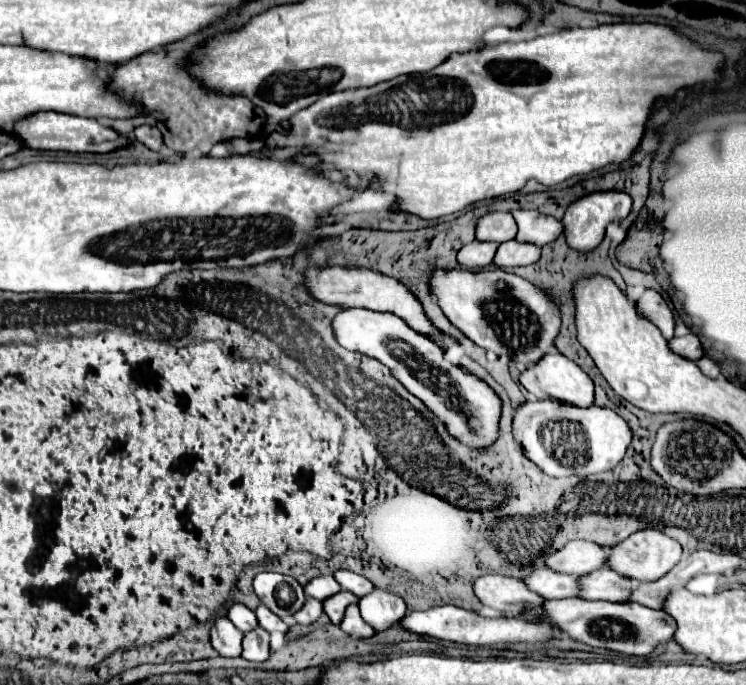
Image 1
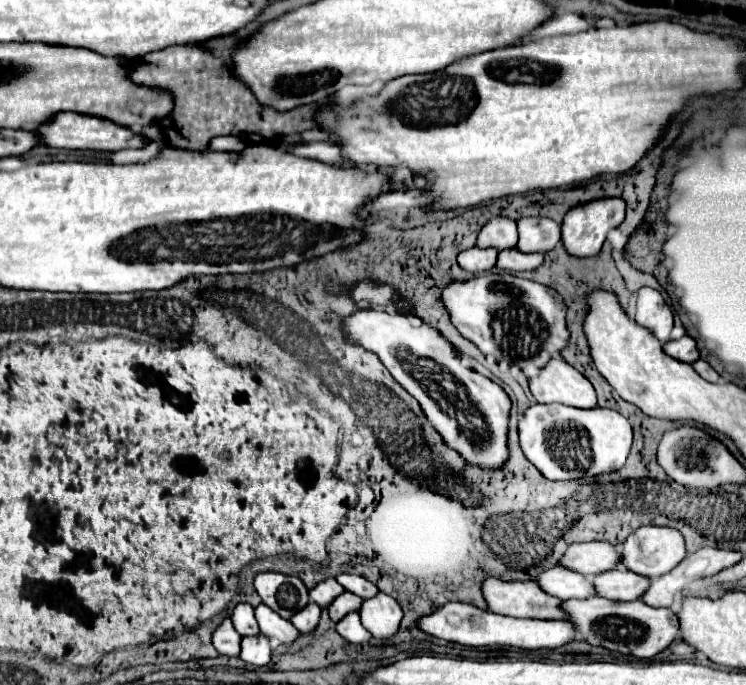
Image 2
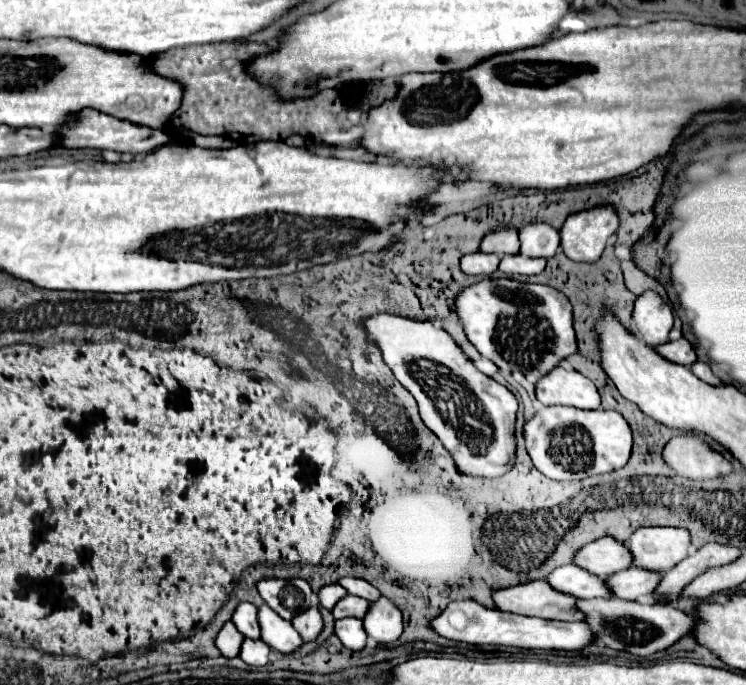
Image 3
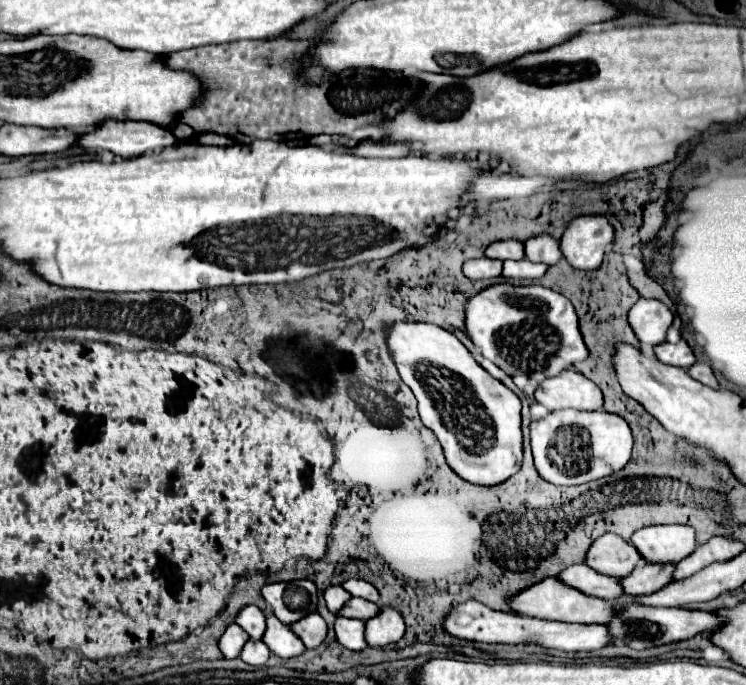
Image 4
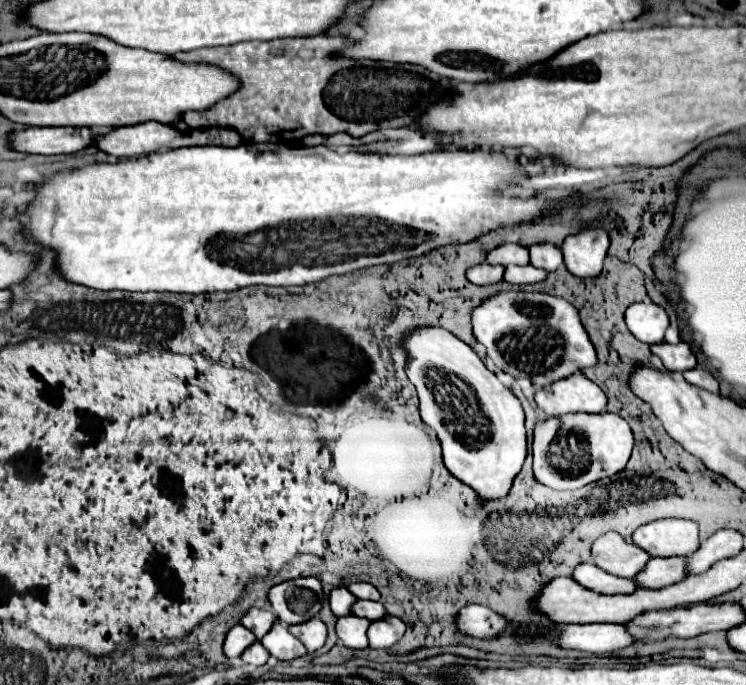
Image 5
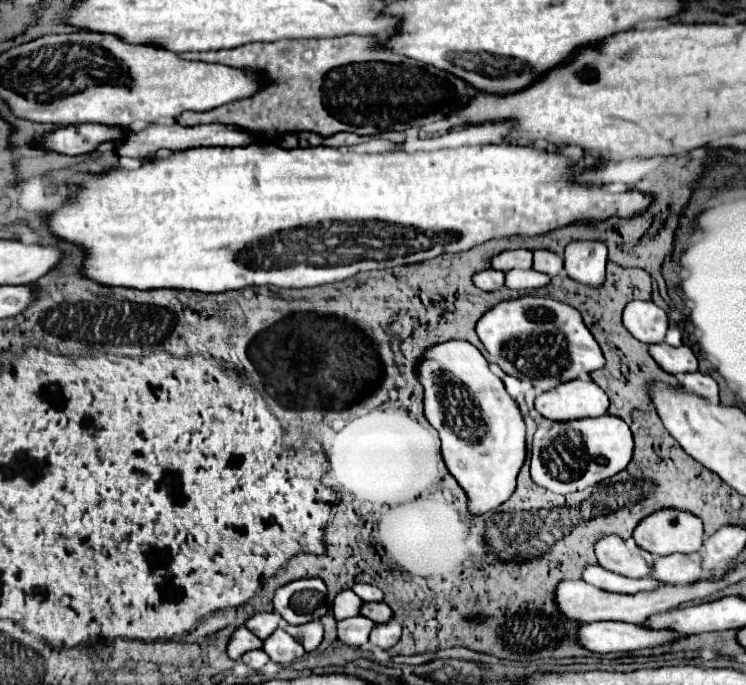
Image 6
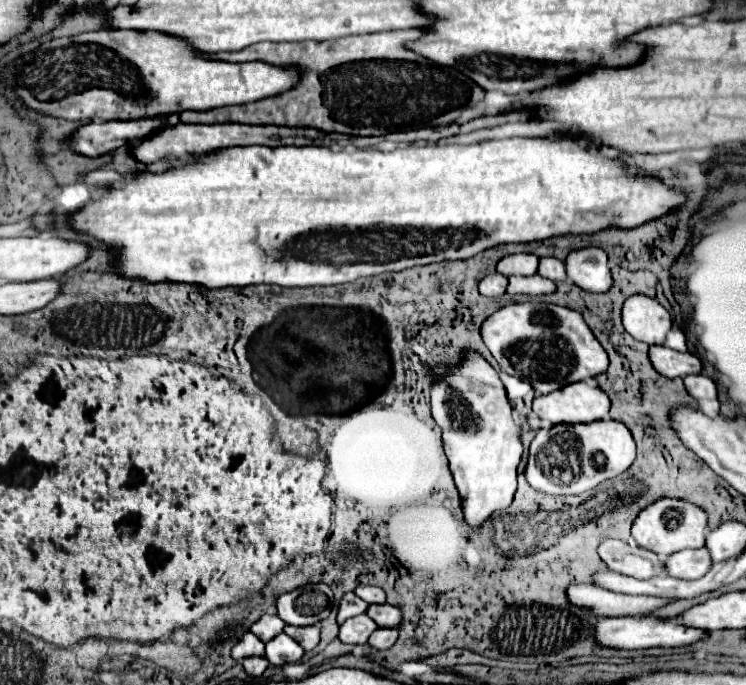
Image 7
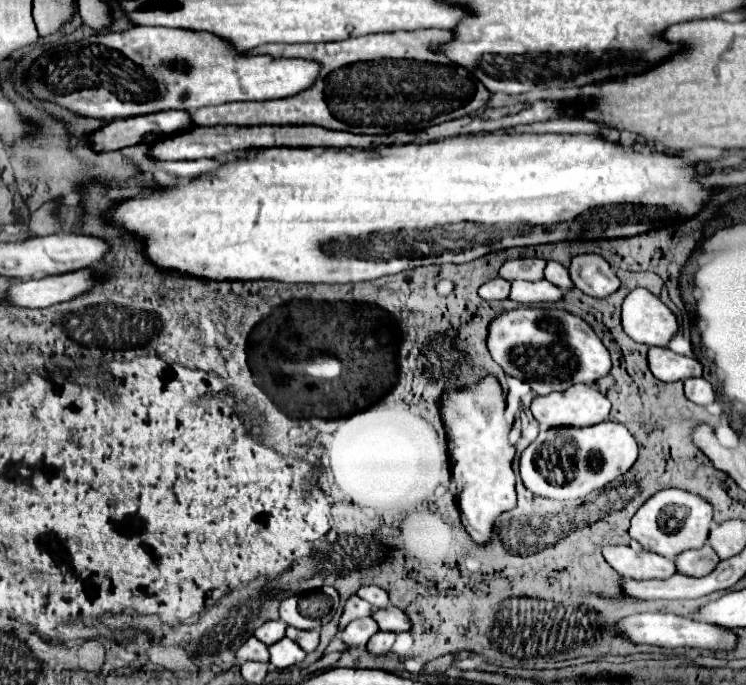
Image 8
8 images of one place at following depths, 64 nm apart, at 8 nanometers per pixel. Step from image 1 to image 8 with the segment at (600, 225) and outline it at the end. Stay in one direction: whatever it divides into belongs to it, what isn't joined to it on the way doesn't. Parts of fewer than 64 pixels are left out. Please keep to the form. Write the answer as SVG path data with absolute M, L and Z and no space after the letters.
M592 252L574 256L568 272L574 286L594 298L610 296L612 292L616 292L620 284L610 264L600 254L592 254Z

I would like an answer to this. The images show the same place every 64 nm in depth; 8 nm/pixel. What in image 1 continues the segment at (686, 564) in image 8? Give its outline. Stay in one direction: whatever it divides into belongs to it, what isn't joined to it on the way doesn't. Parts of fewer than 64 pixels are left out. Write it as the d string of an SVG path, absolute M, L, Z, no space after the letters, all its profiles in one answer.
M600 568L590 572L588 576L580 576L578 584L578 598L608 602L624 602L624 596L628 596L628 588L632 588L632 580L618 576L610 568Z

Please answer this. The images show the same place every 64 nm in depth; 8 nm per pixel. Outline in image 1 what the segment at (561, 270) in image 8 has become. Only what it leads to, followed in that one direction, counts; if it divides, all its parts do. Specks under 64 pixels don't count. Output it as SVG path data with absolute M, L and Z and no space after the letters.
M512 210L512 214L518 224L516 240L520 242L544 246L556 240L556 236L560 236L560 232L564 230L560 220L556 220L554 216L542 214L538 210Z

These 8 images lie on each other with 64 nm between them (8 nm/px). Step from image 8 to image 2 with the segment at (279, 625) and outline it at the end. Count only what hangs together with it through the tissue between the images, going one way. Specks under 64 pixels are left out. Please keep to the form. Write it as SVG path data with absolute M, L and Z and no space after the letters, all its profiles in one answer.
M236 604L230 616L234 628L242 636L256 636L258 622L254 618L254 608L250 604Z

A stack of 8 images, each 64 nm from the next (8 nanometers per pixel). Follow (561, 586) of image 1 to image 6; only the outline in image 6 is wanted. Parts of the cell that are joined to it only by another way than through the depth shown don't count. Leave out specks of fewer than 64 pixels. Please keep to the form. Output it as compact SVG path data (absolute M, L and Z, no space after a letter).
M586 566L582 570L582 580L600 588L600 590L620 592L620 594L636 594L642 590L654 590L654 588L662 586L662 584L652 584L652 580L648 580L648 578L640 578L640 580L626 578L626 576L608 572L600 566Z

